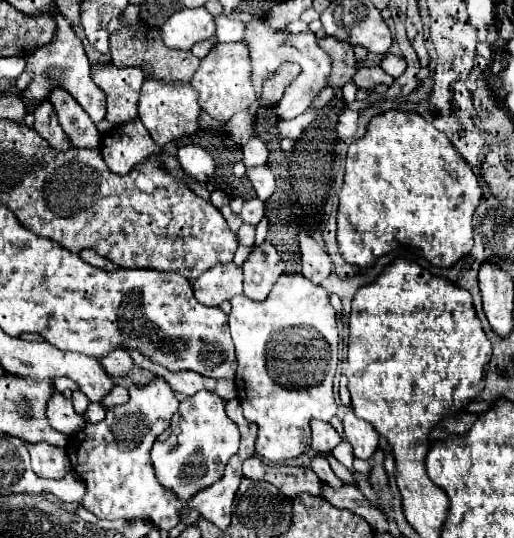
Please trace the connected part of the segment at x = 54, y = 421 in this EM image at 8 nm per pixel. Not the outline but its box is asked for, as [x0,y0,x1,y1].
[46,393,86,435]

